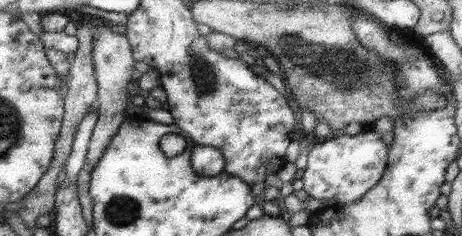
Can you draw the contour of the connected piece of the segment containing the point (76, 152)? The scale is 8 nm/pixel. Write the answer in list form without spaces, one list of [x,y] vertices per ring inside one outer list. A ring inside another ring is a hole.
[[[89,113],[84,116],[73,141],[72,152],[68,156],[65,171],[66,176],[76,184],[78,182],[78,174],[86,162],[88,146],[98,119],[99,113]]]

